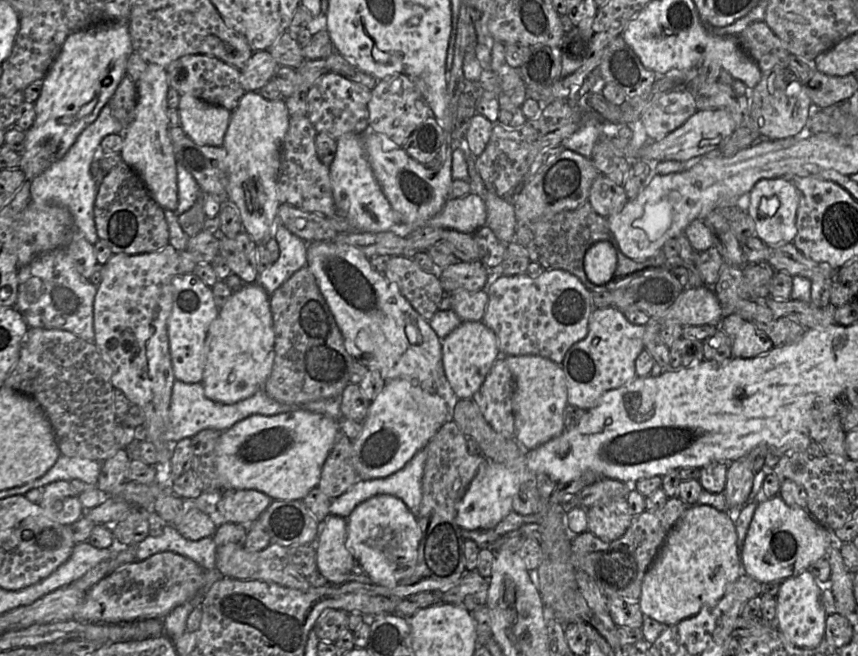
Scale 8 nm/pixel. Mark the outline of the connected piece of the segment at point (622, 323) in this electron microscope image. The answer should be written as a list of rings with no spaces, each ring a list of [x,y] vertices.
[[[595,308],[590,315],[587,336],[572,345],[561,366],[564,371],[568,404],[585,410],[596,407],[609,390],[619,388],[636,375],[635,361],[644,350],[645,325],[629,322],[622,311],[614,308]]]

